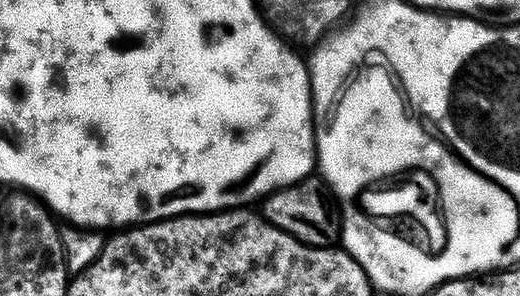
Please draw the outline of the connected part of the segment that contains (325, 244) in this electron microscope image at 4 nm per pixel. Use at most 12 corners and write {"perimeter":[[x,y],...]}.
{"perimeter":[[322,176],[261,205],[273,227],[318,249],[343,239],[340,202]]}

